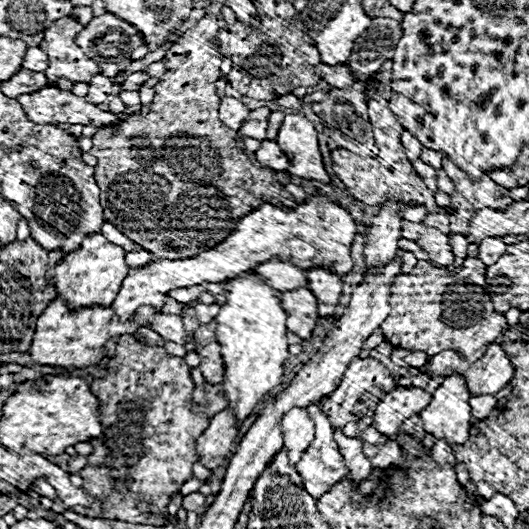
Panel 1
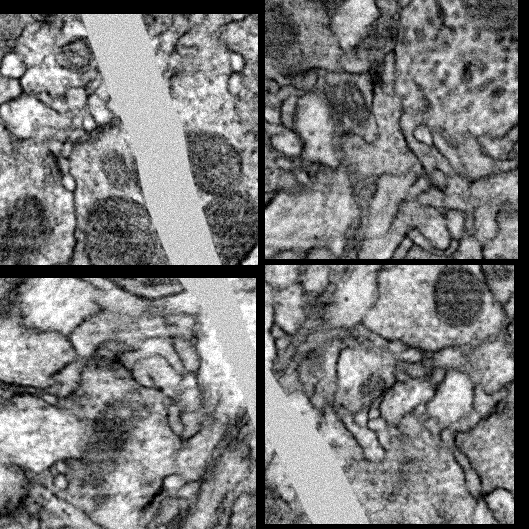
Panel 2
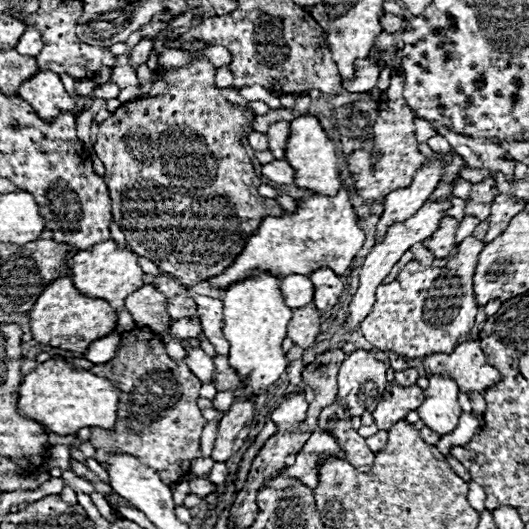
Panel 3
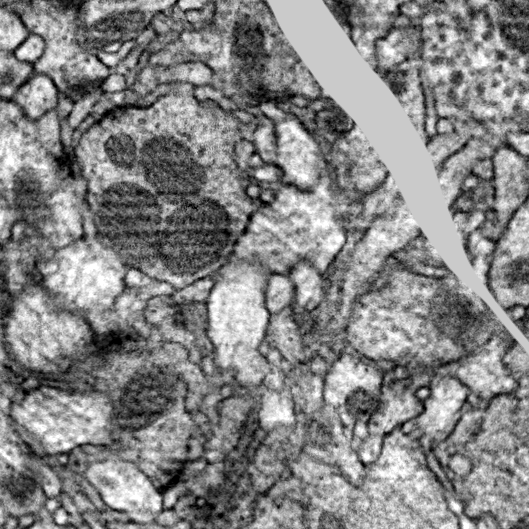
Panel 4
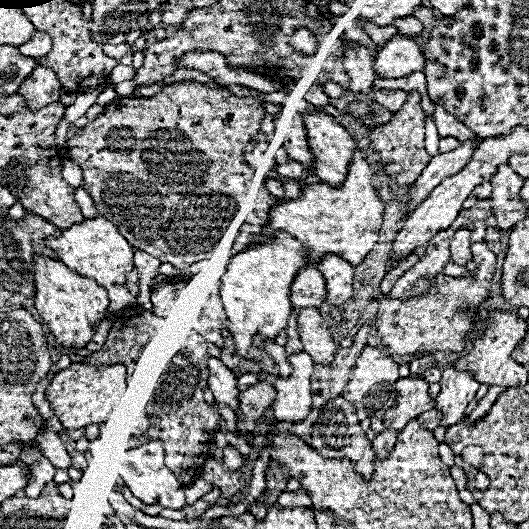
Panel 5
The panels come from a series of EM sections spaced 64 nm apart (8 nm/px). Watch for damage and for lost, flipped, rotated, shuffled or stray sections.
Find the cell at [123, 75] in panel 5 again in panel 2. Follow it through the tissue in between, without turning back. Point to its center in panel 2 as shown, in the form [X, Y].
[99, 112]

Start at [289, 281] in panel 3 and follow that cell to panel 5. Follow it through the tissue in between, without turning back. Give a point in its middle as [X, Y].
[309, 293]

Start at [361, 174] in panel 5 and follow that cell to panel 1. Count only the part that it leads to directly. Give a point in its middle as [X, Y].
[315, 237]

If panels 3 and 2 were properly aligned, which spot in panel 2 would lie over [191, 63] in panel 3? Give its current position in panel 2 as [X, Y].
[207, 68]

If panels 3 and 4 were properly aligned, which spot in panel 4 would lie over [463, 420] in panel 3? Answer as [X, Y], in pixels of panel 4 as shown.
[459, 429]

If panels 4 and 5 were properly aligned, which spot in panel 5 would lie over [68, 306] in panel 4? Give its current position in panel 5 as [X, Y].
[90, 285]

